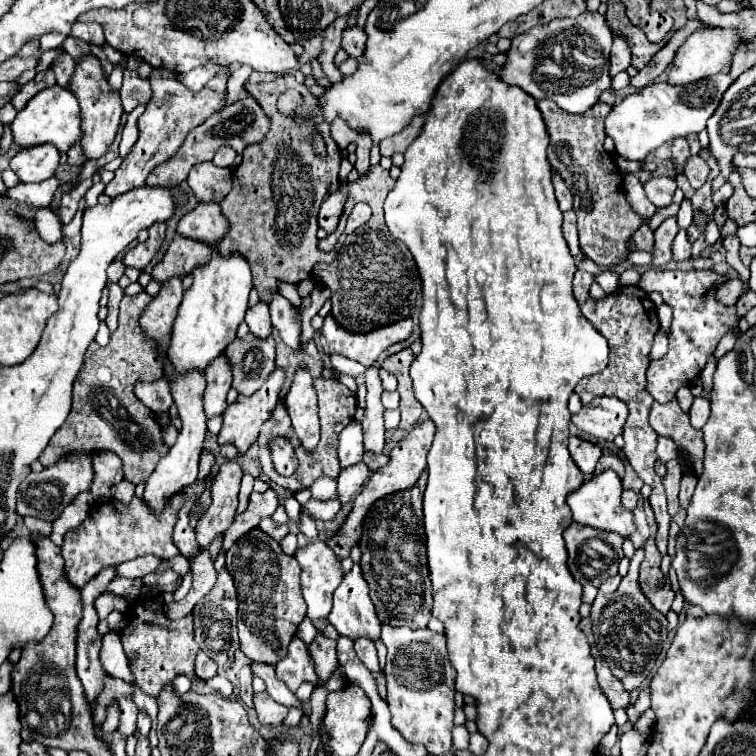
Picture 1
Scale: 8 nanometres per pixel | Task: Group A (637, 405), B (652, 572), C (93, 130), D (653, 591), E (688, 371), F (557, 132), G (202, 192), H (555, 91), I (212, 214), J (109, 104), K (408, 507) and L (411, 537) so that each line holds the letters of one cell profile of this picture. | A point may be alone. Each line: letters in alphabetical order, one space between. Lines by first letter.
A
B D
C J
E
F
G
H
I
K L

